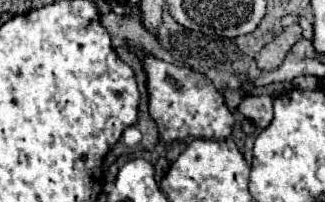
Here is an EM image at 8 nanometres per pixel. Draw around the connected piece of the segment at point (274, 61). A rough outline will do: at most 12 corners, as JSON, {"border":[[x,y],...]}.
{"border":[[290,24],[260,50],[258,68],[276,70],[288,50],[302,38]]}

